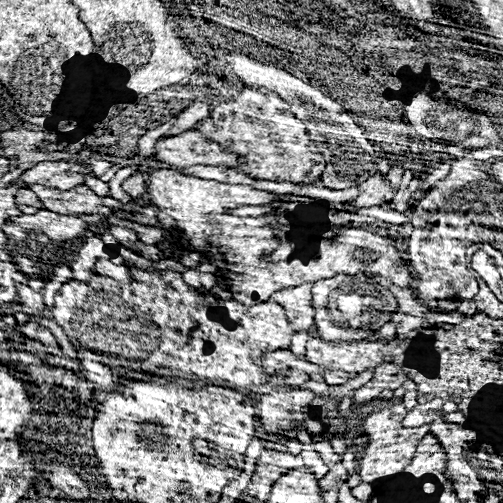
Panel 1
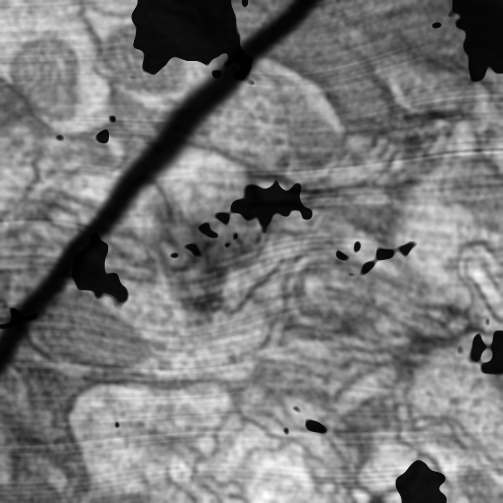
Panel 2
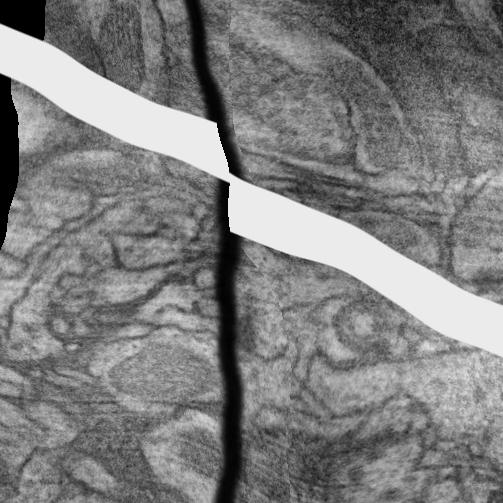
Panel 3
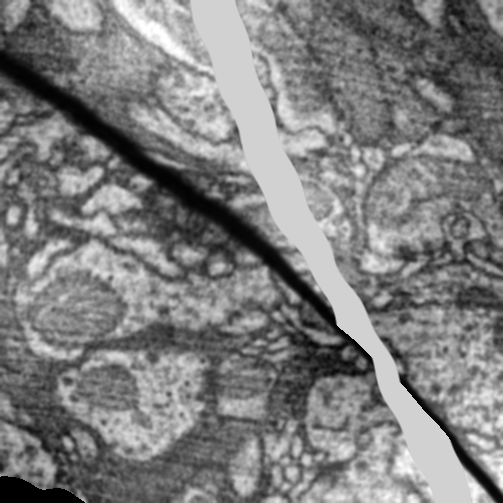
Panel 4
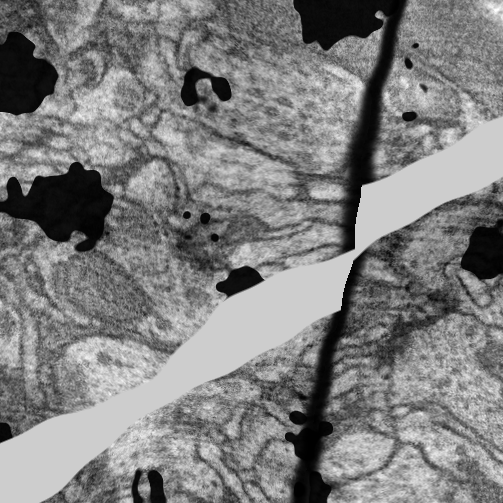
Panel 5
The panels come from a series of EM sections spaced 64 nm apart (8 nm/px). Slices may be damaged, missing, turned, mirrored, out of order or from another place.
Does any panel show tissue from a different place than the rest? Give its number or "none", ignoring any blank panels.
none

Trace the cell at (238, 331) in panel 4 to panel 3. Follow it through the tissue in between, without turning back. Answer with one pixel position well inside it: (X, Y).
(270, 421)

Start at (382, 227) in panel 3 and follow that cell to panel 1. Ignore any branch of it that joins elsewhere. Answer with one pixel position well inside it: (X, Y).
(235, 243)

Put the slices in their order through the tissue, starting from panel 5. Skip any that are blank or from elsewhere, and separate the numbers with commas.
5, 2, 1, 3, 4

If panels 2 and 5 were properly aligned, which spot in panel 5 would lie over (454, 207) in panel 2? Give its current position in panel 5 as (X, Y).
(456, 232)

